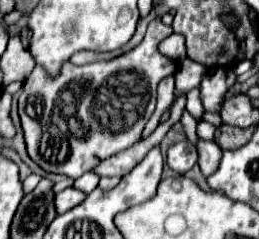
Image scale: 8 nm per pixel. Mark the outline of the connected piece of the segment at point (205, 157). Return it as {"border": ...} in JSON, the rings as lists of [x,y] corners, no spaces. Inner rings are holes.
{"border":[[[198,141],[198,165],[208,179],[218,171],[218,163],[222,159],[222,149],[214,141]]]}

